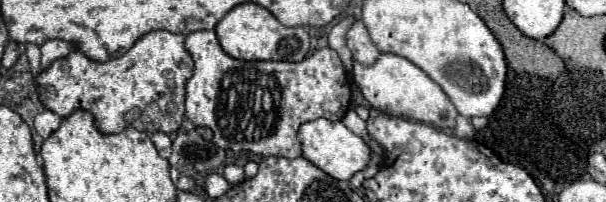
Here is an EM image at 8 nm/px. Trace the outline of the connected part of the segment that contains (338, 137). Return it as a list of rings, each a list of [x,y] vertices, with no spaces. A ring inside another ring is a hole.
[[[325,118],[305,122],[299,128],[299,142],[301,142],[301,156],[305,160],[309,160],[311,164],[321,168],[335,180],[343,180],[343,182],[347,182],[355,172],[363,170],[371,158],[369,146],[357,134],[347,130],[343,122],[331,122]]]

